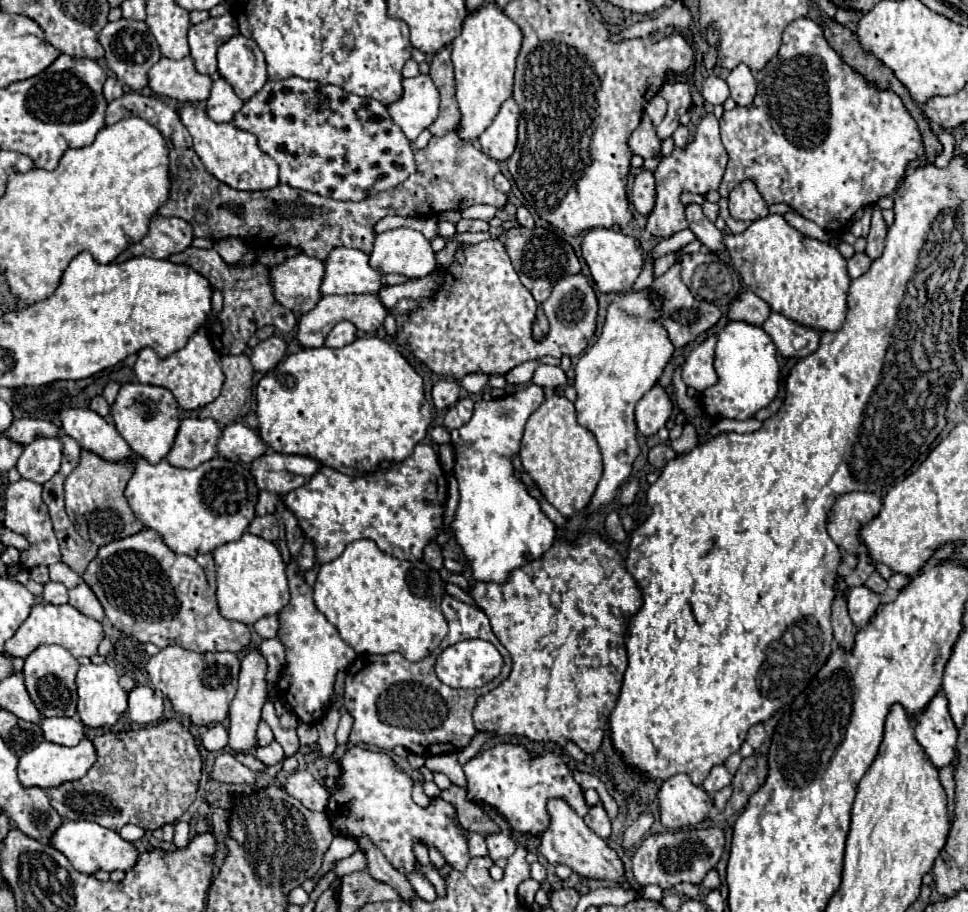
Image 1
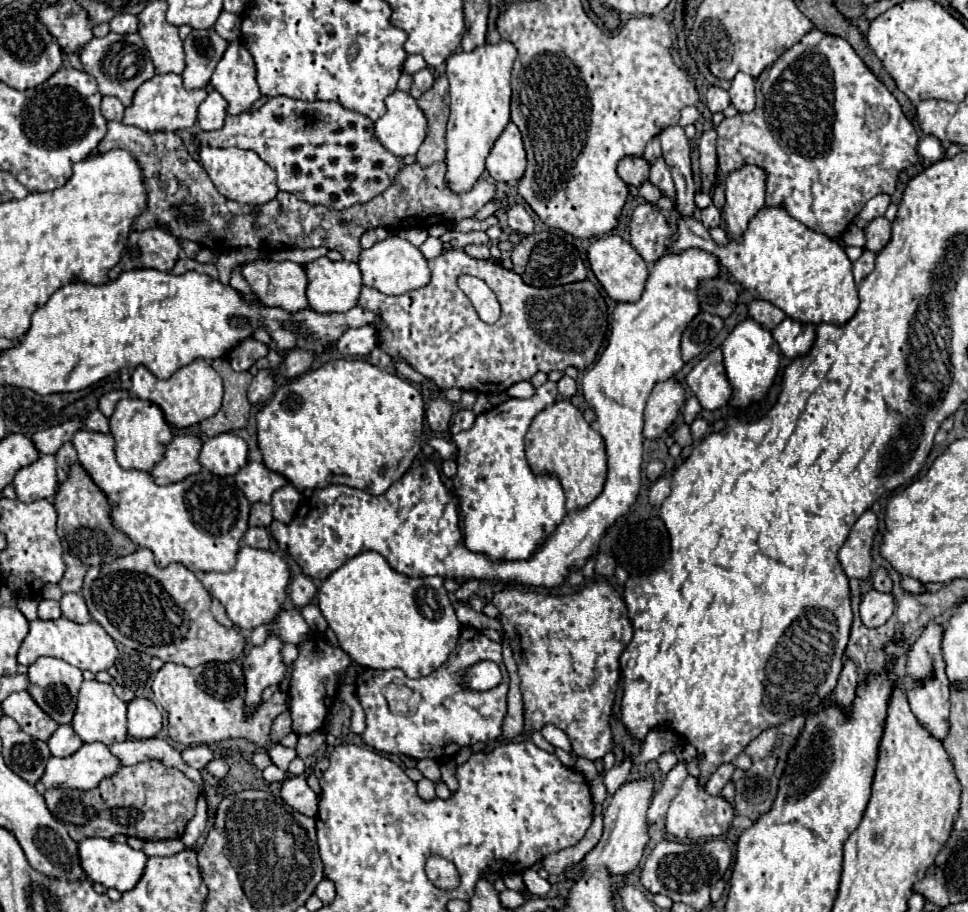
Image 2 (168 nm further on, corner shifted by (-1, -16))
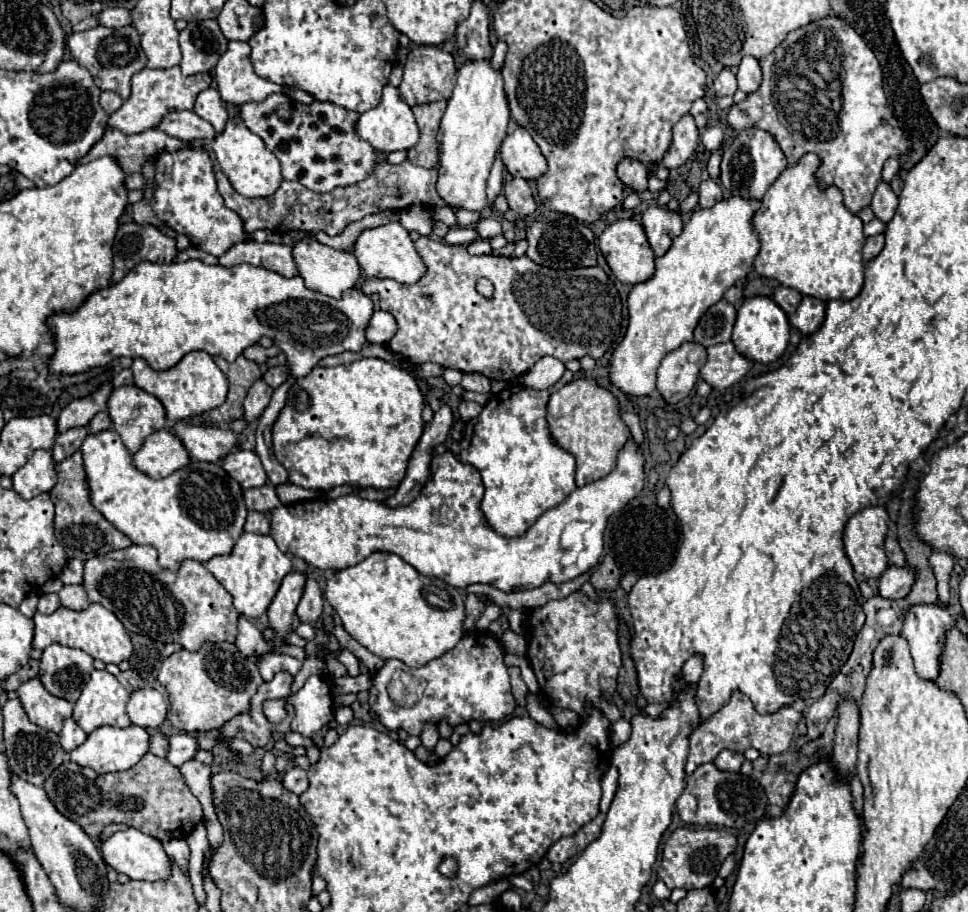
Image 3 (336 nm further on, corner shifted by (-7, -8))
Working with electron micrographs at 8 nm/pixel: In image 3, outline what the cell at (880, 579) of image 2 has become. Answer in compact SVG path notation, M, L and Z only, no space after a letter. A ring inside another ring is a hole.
M886 538L886 556L890 564L906 564L906 556L896 538Z

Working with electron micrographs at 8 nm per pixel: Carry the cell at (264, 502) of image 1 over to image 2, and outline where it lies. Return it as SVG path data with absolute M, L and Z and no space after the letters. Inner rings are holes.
M252 504L250 526L264 526L264 528L268 528L270 524L272 524L272 506L270 504Z

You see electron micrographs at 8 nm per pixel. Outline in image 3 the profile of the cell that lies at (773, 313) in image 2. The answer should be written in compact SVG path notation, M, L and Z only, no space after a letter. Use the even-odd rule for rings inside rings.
M778 286L778 288L774 290L774 302L776 302L788 316L792 316L792 314L796 312L800 300L802 300L802 294L800 294L798 290L794 290L794 288Z

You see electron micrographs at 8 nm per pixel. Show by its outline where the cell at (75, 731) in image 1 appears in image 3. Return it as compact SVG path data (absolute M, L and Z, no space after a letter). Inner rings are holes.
M68 718L66 722L64 722L64 728L62 728L62 732L60 732L60 744L62 744L62 748L66 750L66 752L72 752L74 748L78 748L80 744L84 744L86 742L86 732L72 720L72 718Z

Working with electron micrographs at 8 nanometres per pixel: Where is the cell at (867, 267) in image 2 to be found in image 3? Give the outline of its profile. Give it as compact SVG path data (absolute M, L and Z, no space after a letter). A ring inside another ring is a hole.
M876 234L876 236L870 236L868 240L866 240L866 246L864 246L864 250L862 250L862 254L864 254L864 260L866 262L870 262L874 256L878 256L880 254L880 250L884 248L884 234Z

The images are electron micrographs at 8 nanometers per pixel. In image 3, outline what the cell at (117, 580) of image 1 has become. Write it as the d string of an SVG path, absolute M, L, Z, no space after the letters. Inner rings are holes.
M130 546L124 550L112 550L104 556L96 556L84 562L84 580L82 586L86 588L88 600L98 602L122 620L128 632L144 634L152 640L162 642L178 642L186 650L198 650L204 642L234 642L236 640L236 624L238 624L238 610L232 604L230 592L206 570L204 564L196 560L184 560L178 572L170 572L160 568L158 552L150 546Z

